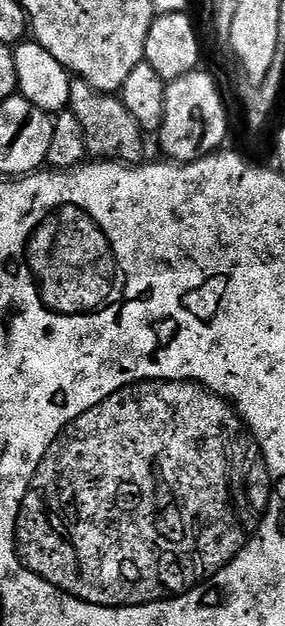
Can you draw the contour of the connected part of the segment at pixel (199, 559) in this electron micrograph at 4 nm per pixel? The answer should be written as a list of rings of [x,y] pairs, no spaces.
[[[138,381],[110,395],[90,411],[78,415],[78,419],[71,421],[48,448],[20,504],[16,551],[25,569],[46,579],[46,583],[58,587],[64,593],[91,605],[117,609],[123,605],[167,601],[169,597],[178,597],[204,584],[239,555],[246,539],[255,533],[264,510],[268,508],[269,492],[268,469],[260,453],[260,444],[252,438],[240,414],[224,398],[191,381]]]

